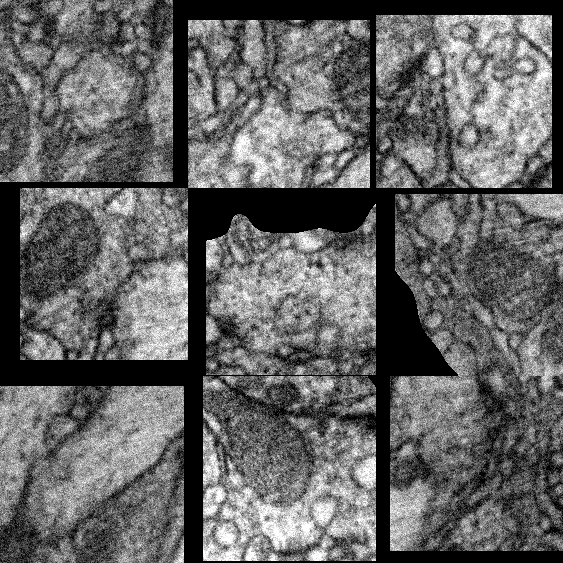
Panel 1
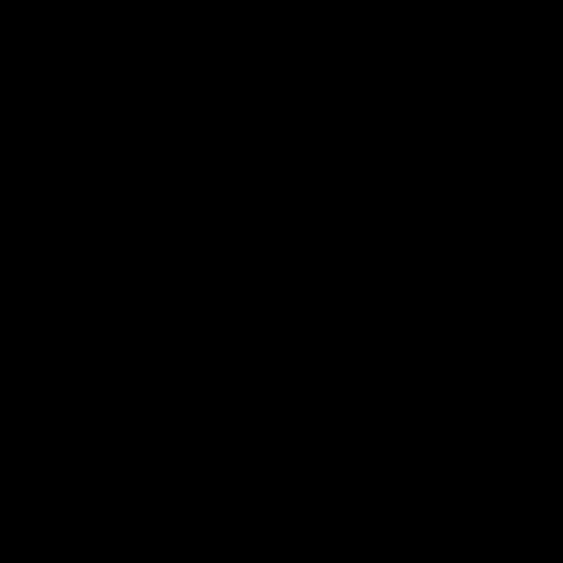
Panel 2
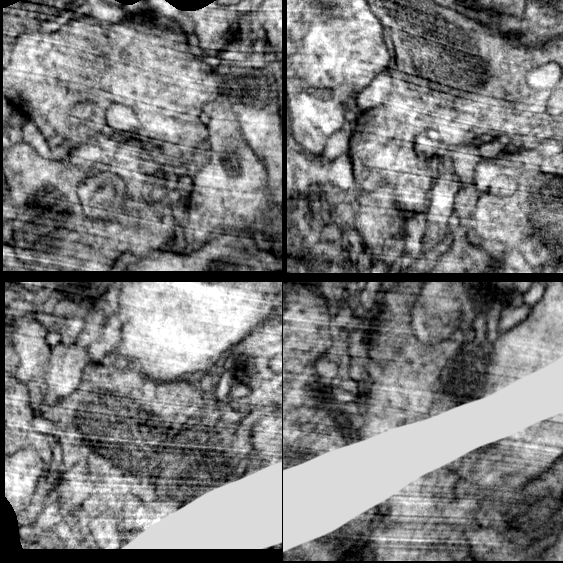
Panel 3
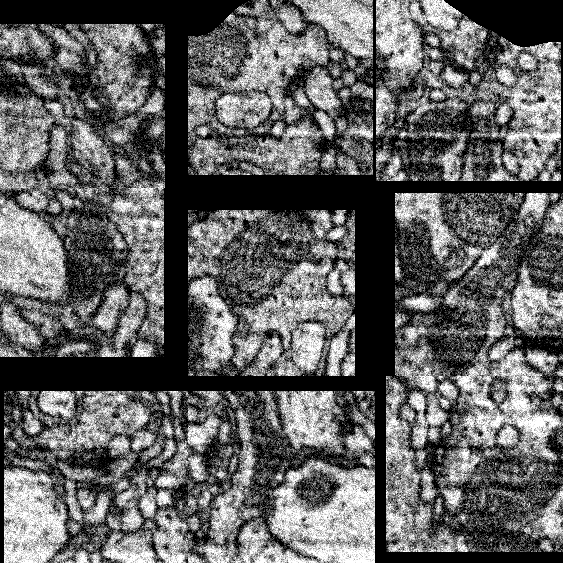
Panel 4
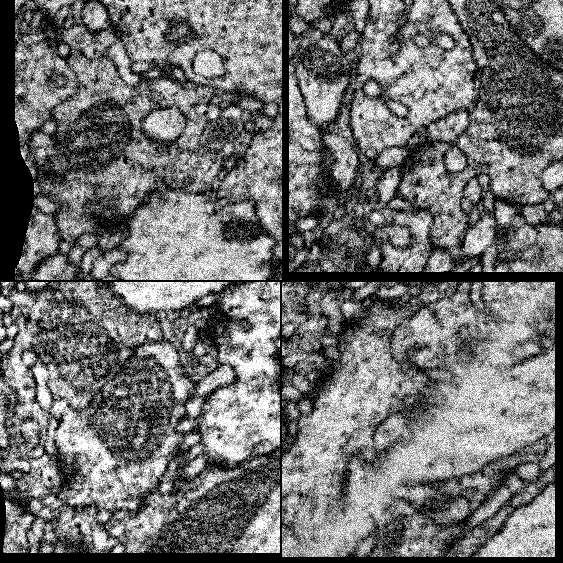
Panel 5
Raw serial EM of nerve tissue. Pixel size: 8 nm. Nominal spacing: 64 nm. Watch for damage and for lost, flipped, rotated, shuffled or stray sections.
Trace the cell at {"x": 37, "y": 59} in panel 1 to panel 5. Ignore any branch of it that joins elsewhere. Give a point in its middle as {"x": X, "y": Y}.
{"x": 192, "y": 336}

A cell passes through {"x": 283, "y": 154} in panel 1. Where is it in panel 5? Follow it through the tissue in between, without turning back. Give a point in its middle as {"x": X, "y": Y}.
{"x": 444, "y": 335}

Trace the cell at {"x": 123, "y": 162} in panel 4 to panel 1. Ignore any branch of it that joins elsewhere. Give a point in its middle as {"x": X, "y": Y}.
{"x": 226, "y": 88}

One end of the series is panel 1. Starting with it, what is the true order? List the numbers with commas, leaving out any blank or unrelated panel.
1, 5, 3, 4

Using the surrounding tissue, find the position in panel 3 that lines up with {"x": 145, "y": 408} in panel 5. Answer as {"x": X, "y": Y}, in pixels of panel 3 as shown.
{"x": 201, "y": 461}

